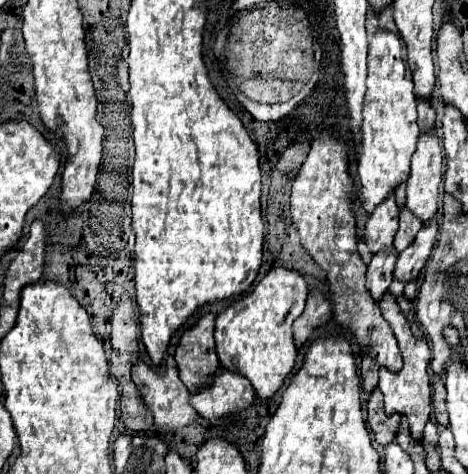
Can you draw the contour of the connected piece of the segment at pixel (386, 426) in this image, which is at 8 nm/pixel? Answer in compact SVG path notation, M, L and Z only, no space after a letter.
M378 387L370 393L370 399L368 399L366 409L368 409L368 427L374 431L374 439L380 445L386 445L386 443L394 441L396 431L398 431L398 425L400 425L400 415L398 413L388 415L384 411L382 391Z

